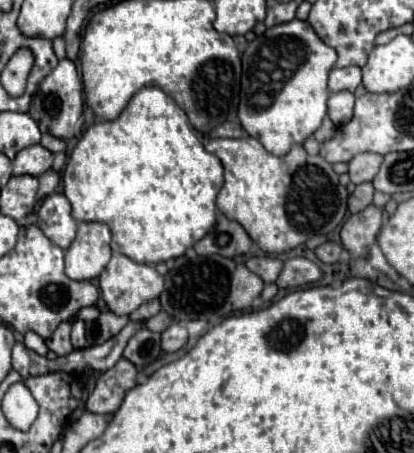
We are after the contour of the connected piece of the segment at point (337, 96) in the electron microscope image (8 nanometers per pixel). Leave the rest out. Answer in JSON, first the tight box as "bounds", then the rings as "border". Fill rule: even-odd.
{"bounds":[329,91,355,127],"border":[[[339,91],[331,93],[329,97],[329,119],[339,127],[347,123],[353,117],[353,107],[355,107],[355,95],[351,91]]]}

